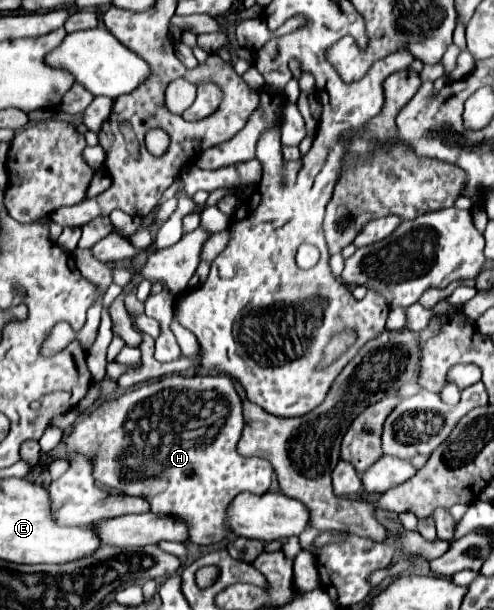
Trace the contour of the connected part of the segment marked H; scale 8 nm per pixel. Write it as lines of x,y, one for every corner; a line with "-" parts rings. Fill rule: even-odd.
172,374
156,382
138,384
118,398
104,400
94,410
80,416
70,436
66,436
66,450
96,456
94,478
98,484
122,494
144,496
154,514
182,518
190,526
190,542
214,544
222,542
230,528
226,526
228,508
234,496
244,490
264,494
272,482
270,462
264,458
246,458
238,454
238,440
246,426
242,398
234,382
224,376
182,376

